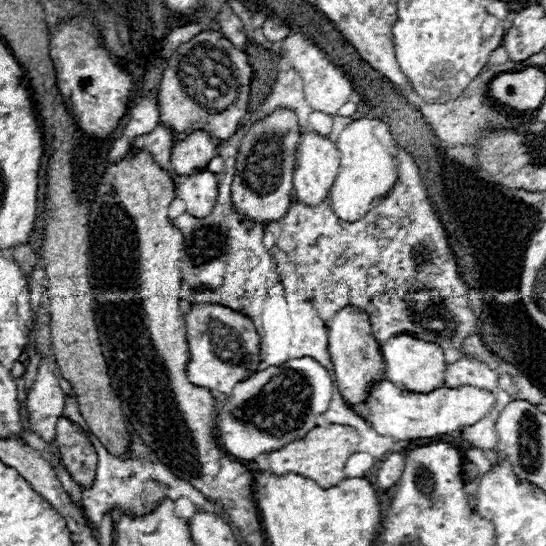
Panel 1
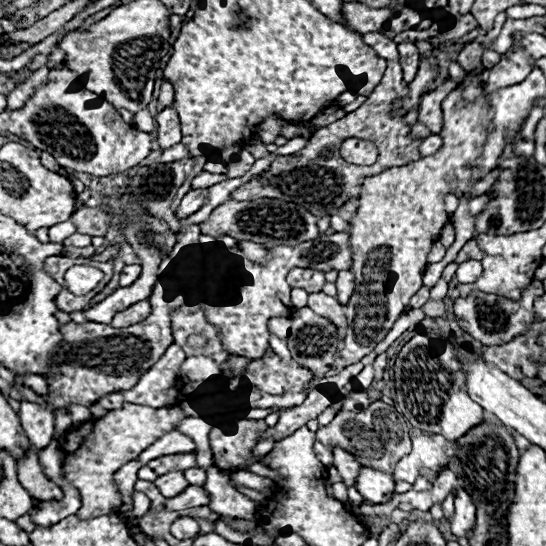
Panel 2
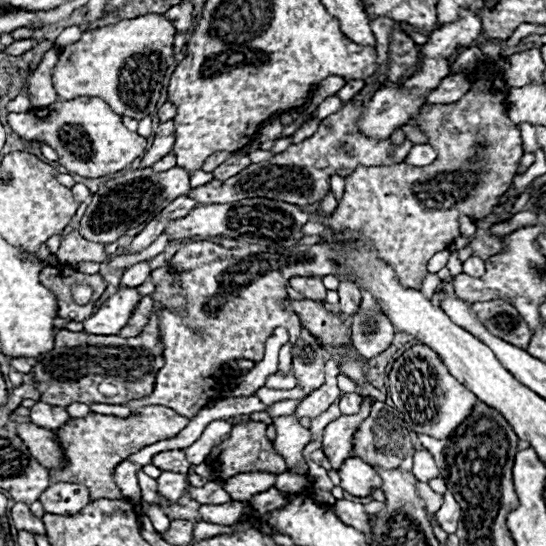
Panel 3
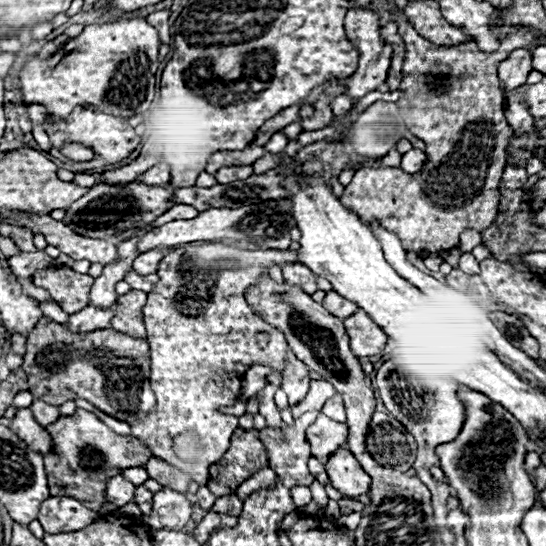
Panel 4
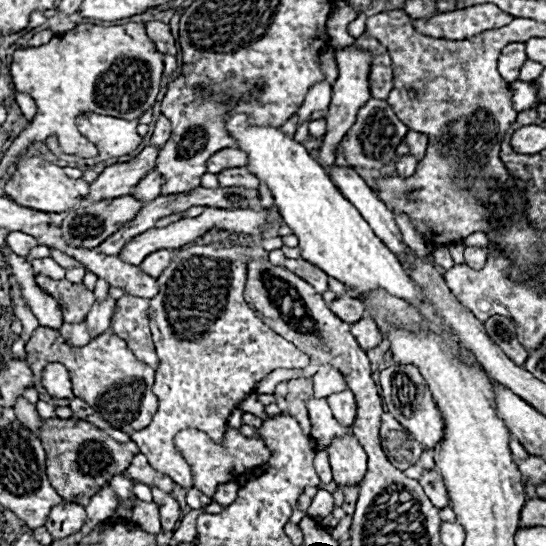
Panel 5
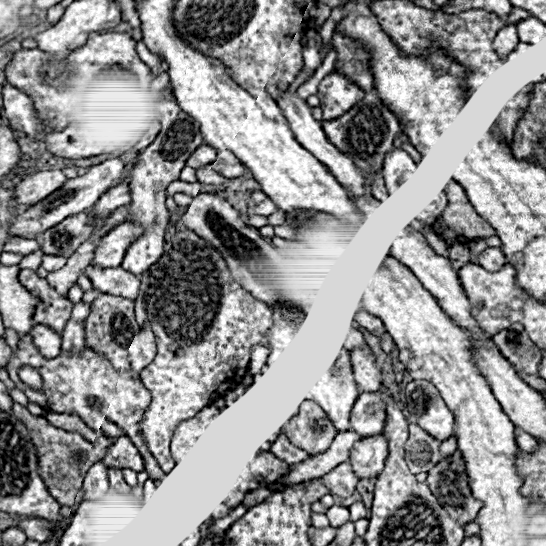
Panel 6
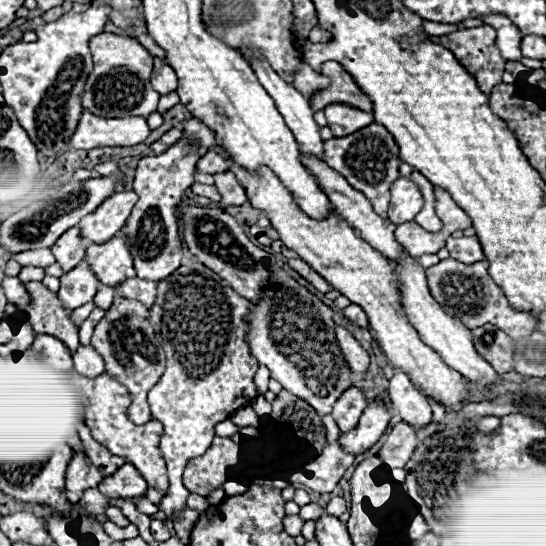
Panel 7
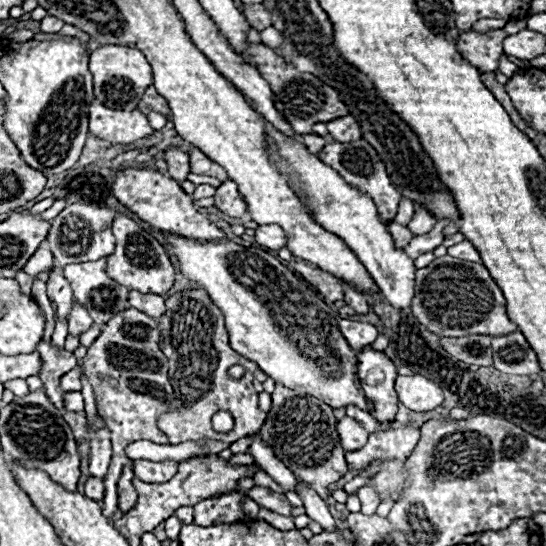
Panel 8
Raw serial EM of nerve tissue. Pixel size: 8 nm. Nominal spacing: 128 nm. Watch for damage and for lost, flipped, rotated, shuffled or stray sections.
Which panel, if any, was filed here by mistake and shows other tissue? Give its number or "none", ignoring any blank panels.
1

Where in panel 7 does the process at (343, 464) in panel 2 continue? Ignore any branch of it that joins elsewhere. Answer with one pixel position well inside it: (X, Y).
(291, 333)

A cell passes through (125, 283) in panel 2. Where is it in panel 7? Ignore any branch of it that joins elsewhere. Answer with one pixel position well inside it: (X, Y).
(161, 180)

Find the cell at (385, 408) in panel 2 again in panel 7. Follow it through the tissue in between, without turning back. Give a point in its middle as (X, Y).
(397, 451)

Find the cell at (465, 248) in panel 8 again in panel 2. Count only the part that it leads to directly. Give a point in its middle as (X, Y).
(469, 273)

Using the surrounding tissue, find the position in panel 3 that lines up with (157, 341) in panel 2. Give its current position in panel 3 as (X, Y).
(166, 344)

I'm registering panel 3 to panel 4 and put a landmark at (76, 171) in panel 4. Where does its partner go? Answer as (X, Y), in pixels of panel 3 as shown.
(80, 177)

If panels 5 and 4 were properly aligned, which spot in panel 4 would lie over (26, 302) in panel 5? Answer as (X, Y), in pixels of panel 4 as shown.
(21, 296)

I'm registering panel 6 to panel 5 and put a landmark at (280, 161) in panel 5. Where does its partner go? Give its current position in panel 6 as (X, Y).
(271, 141)

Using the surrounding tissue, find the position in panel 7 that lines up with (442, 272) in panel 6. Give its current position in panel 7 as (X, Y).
(424, 267)

